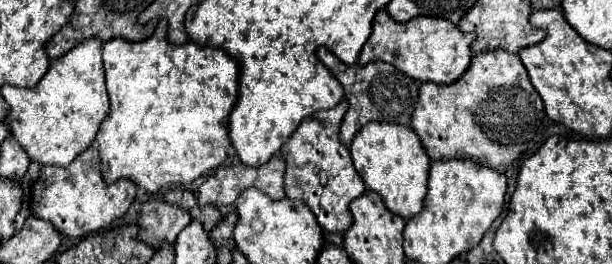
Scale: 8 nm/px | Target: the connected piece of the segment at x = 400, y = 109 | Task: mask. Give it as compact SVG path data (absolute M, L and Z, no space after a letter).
M318 48L318 58L320 62L326 64L326 68L338 78L338 82L342 84L344 88L344 96L348 100L348 112L342 120L342 128L340 128L340 140L344 144L350 144L354 134L368 122L382 122L382 120L390 120L390 122L398 122L398 124L408 124L410 122L410 116L412 116L412 110L416 106L416 100L418 100L418 82L410 78L410 108L404 108L404 100L408 100L408 84L406 84L406 78L404 74L396 72L394 66L382 62L382 60L376 60L376 62L370 62L366 66L346 66L344 62L340 62L328 48Z

